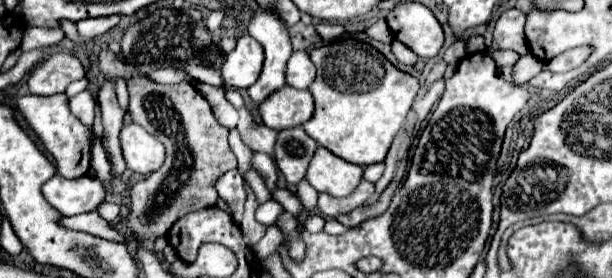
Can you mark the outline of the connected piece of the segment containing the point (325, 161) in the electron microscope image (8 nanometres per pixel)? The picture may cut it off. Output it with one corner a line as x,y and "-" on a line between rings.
317,146
313,160
307,168
307,182
317,192
329,192
333,196
347,196
361,180
363,168
357,164
349,164
333,156
323,146

